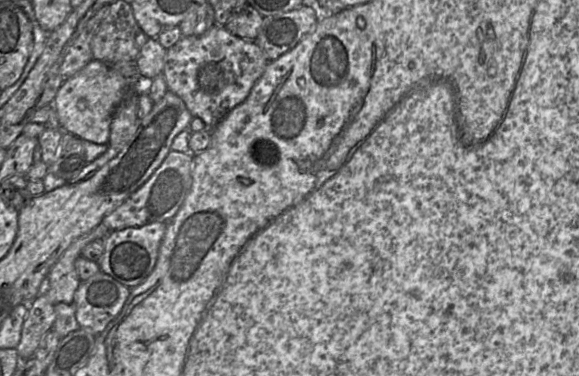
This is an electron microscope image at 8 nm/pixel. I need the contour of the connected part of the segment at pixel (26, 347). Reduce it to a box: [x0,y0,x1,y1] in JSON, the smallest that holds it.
[16,293,56,359]

